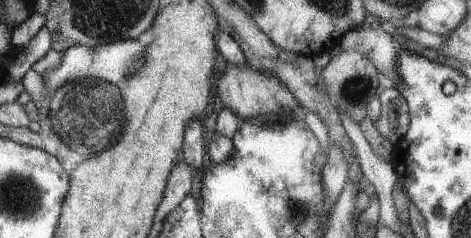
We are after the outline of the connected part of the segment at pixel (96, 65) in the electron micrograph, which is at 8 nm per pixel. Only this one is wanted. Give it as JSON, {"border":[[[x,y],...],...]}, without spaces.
{"border":[[[134,39],[114,41],[114,43],[107,41],[107,43],[93,48],[80,44],[71,45],[62,51],[63,56],[60,63],[53,70],[43,73],[42,77],[47,92],[52,93],[59,85],[82,78],[104,79],[110,83],[126,81],[126,73],[132,73],[138,65],[142,65],[142,51],[144,51],[144,45],[140,41],[134,41]]]}

